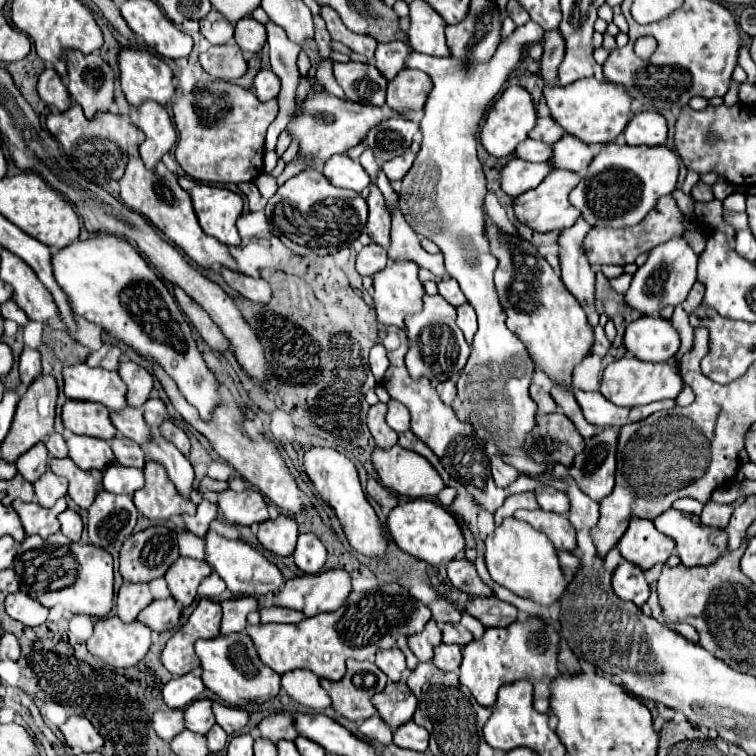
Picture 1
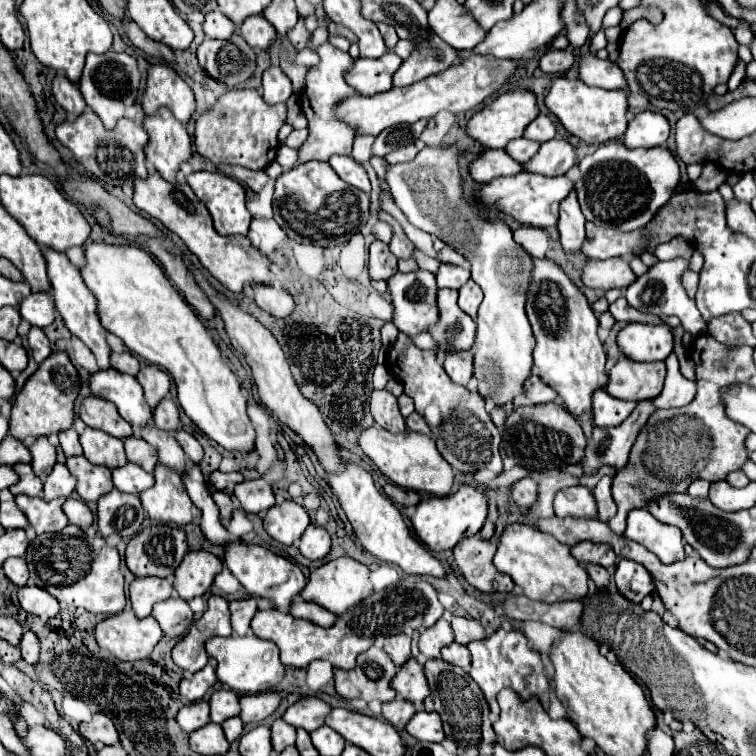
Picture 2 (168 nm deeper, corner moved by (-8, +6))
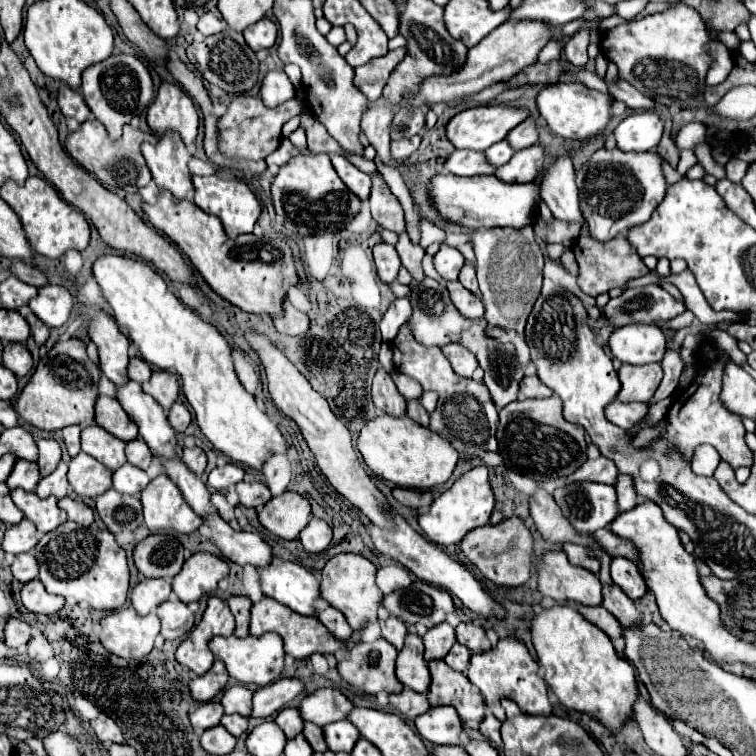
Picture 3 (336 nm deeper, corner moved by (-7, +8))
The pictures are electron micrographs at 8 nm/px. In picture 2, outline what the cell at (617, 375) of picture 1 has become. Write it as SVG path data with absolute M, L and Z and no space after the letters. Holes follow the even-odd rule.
M621 358L609 372L607 392L619 400L651 400L663 390L665 362L633 362Z

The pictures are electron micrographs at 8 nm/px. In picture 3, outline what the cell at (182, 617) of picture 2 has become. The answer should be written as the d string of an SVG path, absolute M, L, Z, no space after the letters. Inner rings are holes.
M170 598L158 606L158 618L162 622L162 636L166 640L176 640L186 636L194 626L194 614L178 598Z

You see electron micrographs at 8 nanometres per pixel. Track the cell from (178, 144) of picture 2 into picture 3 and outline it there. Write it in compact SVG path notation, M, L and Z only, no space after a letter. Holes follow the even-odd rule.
M168 130L158 138L156 144L144 142L142 154L158 188L172 192L172 196L178 200L190 194L192 180L188 160L192 158L192 154L188 152L182 138L178 138L178 134Z

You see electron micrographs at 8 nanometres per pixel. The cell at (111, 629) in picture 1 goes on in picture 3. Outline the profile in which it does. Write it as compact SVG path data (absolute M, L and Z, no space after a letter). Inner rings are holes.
M132 606L120 608L120 610L108 614L100 620L100 642L102 642L102 646L108 652L112 652L120 658L128 658L128 660L130 658L138 660L138 658L144 658L146 654L150 654L158 634L160 634L158 616L154 612L150 612L148 616L140 616L140 614L136 614L136 610Z

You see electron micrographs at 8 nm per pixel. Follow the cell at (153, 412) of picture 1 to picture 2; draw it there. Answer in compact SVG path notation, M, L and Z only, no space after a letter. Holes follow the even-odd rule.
M165 398L159 402L159 406L153 410L155 414L155 426L167 432L173 432L179 428L179 408L171 398Z

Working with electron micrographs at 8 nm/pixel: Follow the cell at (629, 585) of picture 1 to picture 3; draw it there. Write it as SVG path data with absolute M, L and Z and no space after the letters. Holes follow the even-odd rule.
M614 558L612 566L610 566L610 574L612 574L612 582L618 584L628 598L642 598L648 590L646 590L646 580L642 578L638 566L632 560L626 558Z

